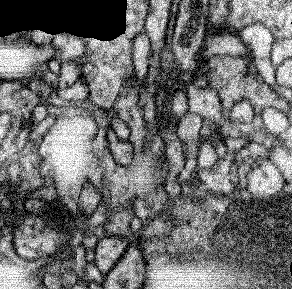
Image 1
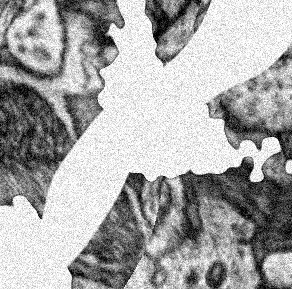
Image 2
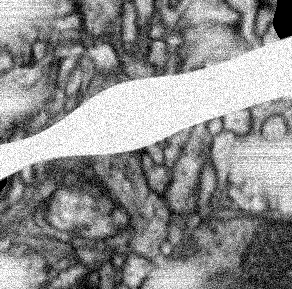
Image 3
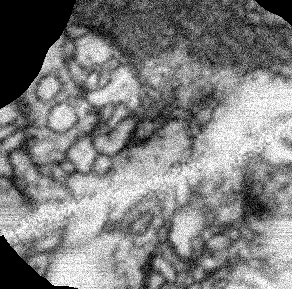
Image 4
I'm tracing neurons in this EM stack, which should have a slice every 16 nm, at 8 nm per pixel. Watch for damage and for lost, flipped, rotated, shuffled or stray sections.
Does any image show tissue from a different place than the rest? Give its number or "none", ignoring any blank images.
2

